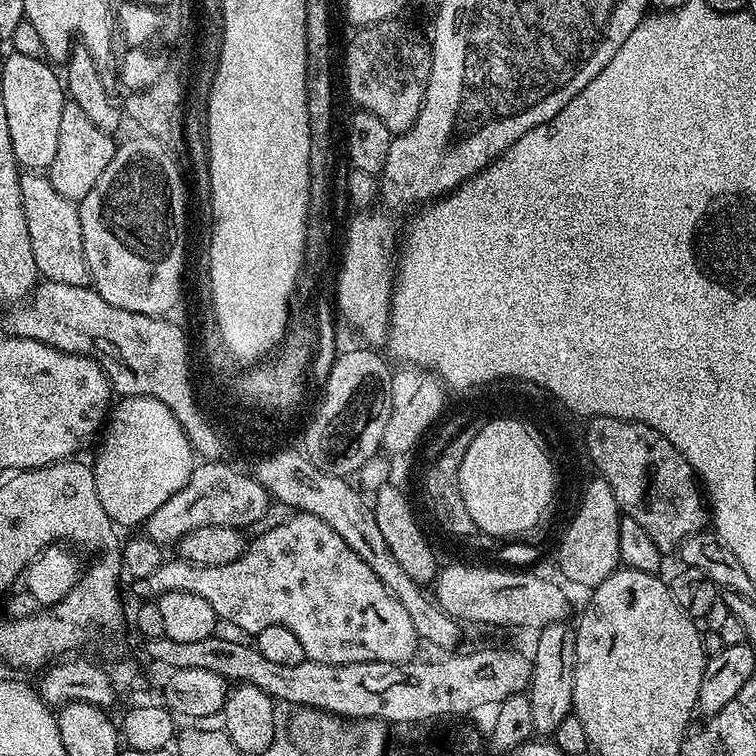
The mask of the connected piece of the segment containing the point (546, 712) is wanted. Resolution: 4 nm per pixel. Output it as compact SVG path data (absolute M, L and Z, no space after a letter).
M565 621L552 623L537 633L536 648L532 653L532 676L527 695L533 707L535 733L541 737L552 736L560 722L570 716L573 704L574 678L576 665L576 631Z

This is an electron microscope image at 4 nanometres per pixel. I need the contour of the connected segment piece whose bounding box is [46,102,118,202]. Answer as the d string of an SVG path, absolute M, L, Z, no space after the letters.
M71 102L65 103L62 119L58 125L58 150L54 153L54 162L46 170L48 180L62 194L62 198L79 202L94 190L98 178L102 178L102 170L110 166L110 158L114 158L118 147L117 141L109 133L98 130L94 122L90 122L82 110L82 106Z

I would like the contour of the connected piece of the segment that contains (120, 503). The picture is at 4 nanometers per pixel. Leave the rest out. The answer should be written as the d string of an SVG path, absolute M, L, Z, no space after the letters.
M125 396L117 401L106 417L104 441L94 463L98 502L102 502L102 510L113 525L140 526L158 506L186 486L194 469L194 453L184 427L158 398Z

